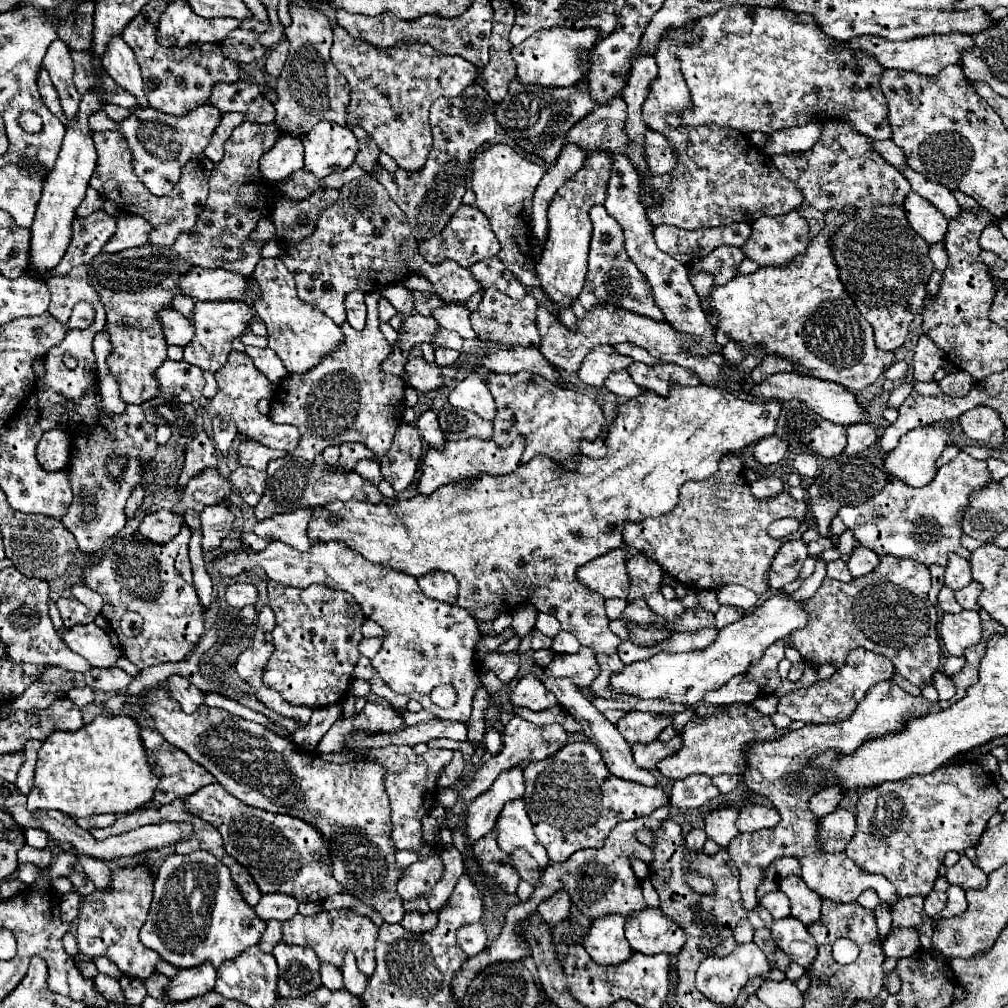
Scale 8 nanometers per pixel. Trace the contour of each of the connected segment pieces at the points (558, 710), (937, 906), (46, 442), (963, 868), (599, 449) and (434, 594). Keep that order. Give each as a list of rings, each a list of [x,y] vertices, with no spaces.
[[[554,706],[552,710],[544,710],[544,712],[532,712],[530,708],[514,708],[514,714],[534,724],[560,724],[568,734],[580,732],[580,724],[572,720],[570,712],[566,712],[566,708],[562,706]]]
[[[932,890],[924,900],[924,912],[928,916],[936,916],[946,906],[946,894],[940,890]]]
[[[50,430],[42,434],[38,448],[36,448],[38,462],[44,470],[56,472],[68,466],[68,456],[70,456],[70,438],[62,430]]]
[[[960,856],[958,864],[954,864],[952,868],[948,868],[946,878],[950,884],[958,884],[962,890],[970,890],[970,888],[984,888],[986,886],[986,874],[968,858],[968,856]]]
[[[598,438],[594,442],[580,442],[580,450],[582,450],[582,454],[592,456],[592,458],[602,458],[606,454],[606,446],[604,446],[602,438]]]
[[[430,572],[422,578],[418,578],[420,590],[432,598],[446,604],[458,602],[458,582],[450,572]]]

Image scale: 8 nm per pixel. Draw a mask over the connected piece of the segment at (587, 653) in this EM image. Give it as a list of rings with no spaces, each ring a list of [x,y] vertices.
[[[582,646],[574,654],[556,654],[550,666],[546,668],[546,674],[556,678],[566,676],[566,678],[572,678],[576,686],[588,688],[592,680],[600,674],[600,668],[596,662],[596,654],[590,648]]]

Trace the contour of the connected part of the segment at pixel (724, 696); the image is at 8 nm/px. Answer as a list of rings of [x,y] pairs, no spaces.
[[[734,676],[732,680],[728,680],[718,690],[708,692],[704,696],[704,702],[712,704],[712,706],[724,706],[724,704],[732,704],[732,702],[750,704],[756,698],[758,698],[758,684],[748,682],[744,676]]]

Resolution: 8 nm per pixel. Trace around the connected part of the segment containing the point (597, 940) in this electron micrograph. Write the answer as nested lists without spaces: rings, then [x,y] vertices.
[[[612,914],[594,920],[590,932],[584,936],[582,944],[586,952],[598,964],[622,964],[632,956],[632,948],[626,944],[626,918]]]

